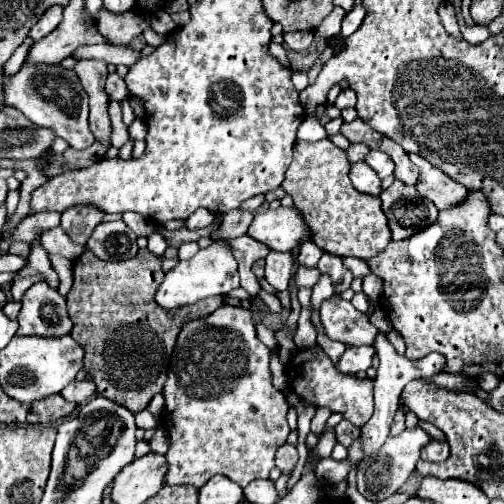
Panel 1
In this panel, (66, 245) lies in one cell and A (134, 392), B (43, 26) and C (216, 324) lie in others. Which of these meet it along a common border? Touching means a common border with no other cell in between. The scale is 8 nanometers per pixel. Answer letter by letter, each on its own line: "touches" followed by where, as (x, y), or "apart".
A: touches (80, 255)
B: apart
C: apart

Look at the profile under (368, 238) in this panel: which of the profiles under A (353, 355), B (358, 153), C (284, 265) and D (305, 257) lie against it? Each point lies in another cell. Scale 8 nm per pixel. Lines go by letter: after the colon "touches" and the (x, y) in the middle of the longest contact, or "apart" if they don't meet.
A: apart
B: touches (346, 157)
C: apart
D: touches (317, 245)

